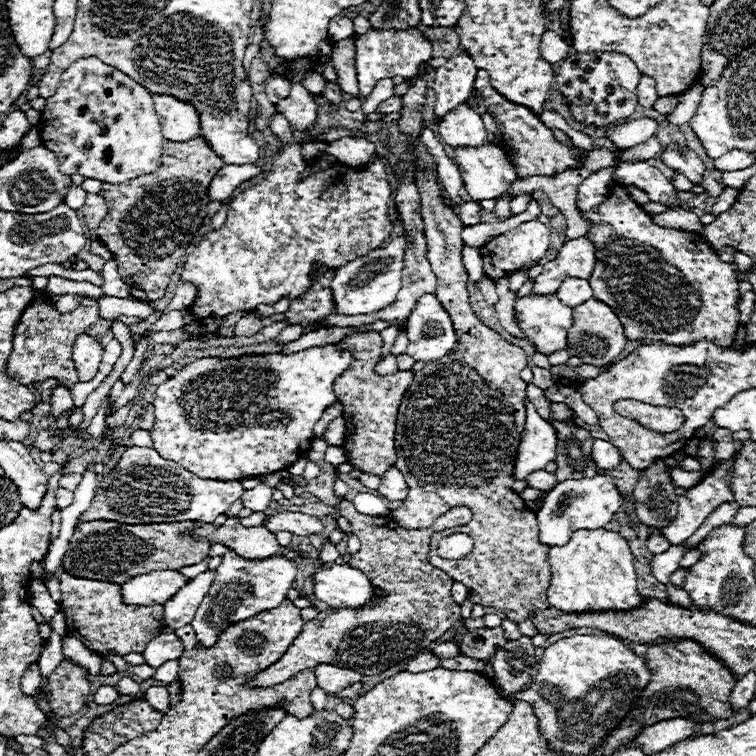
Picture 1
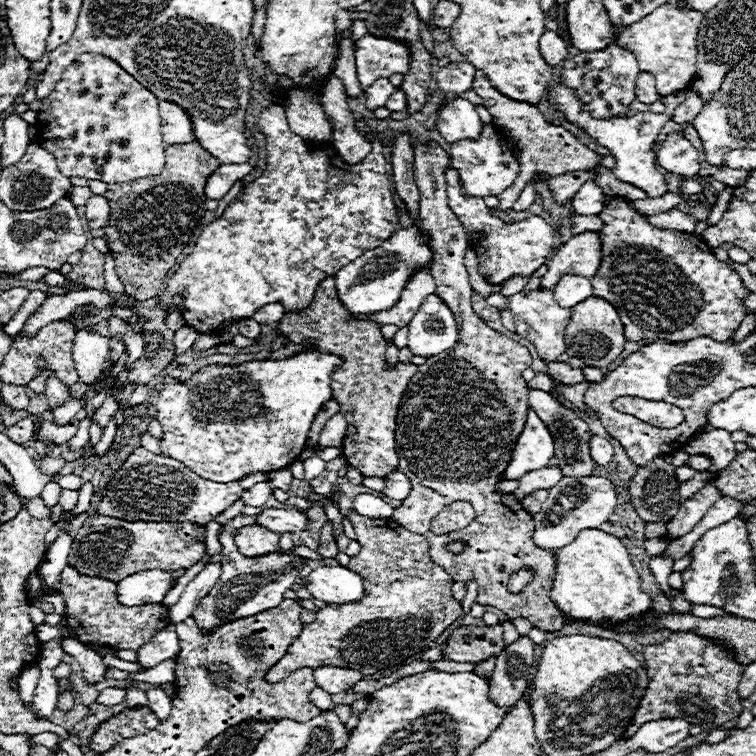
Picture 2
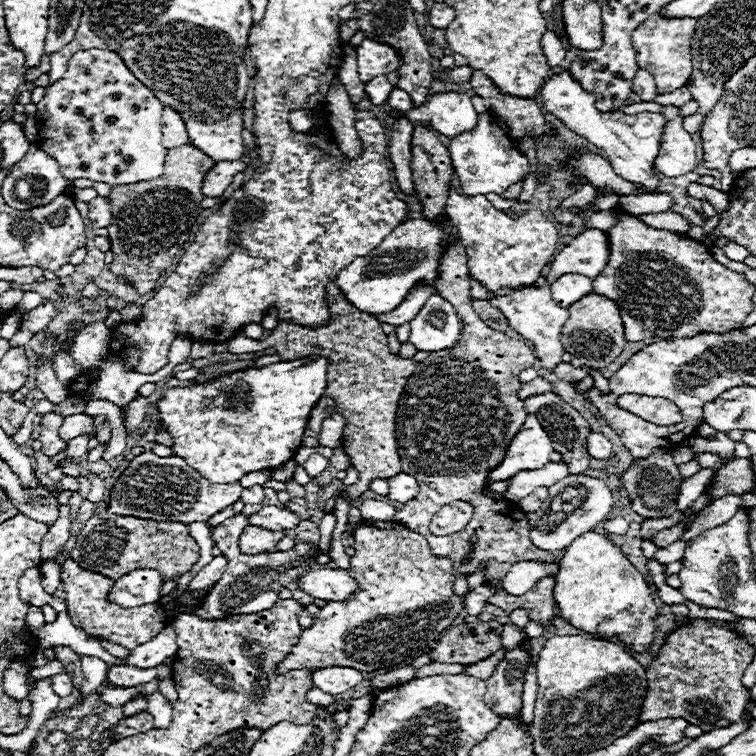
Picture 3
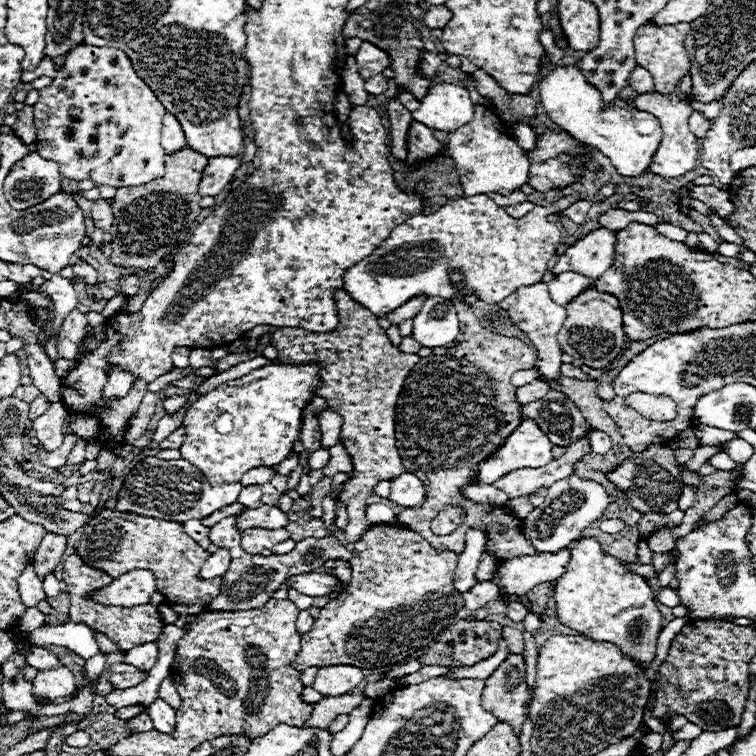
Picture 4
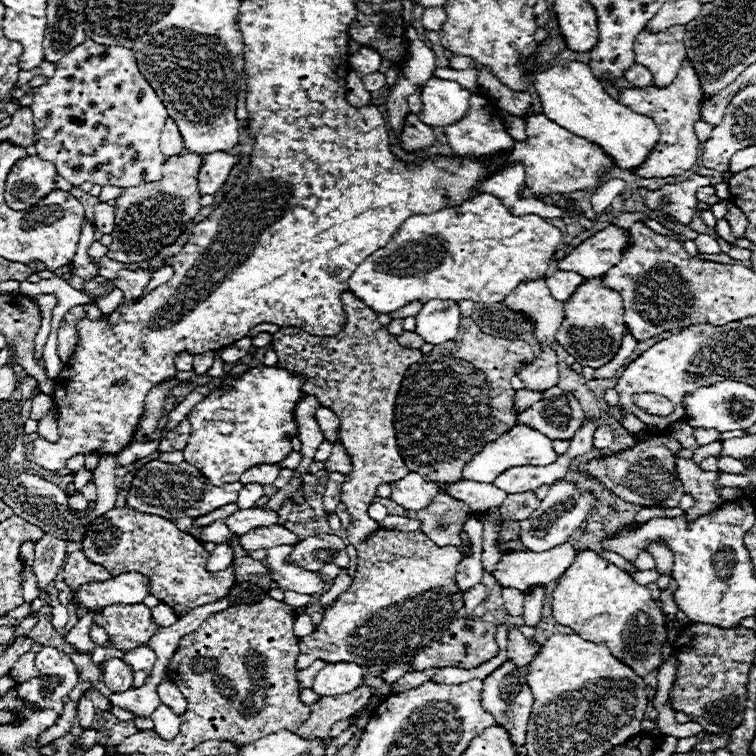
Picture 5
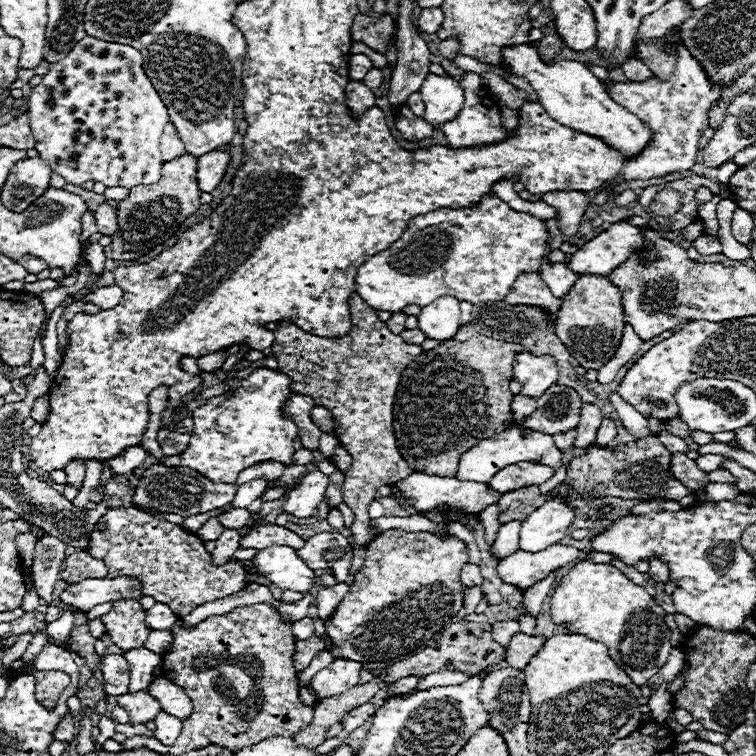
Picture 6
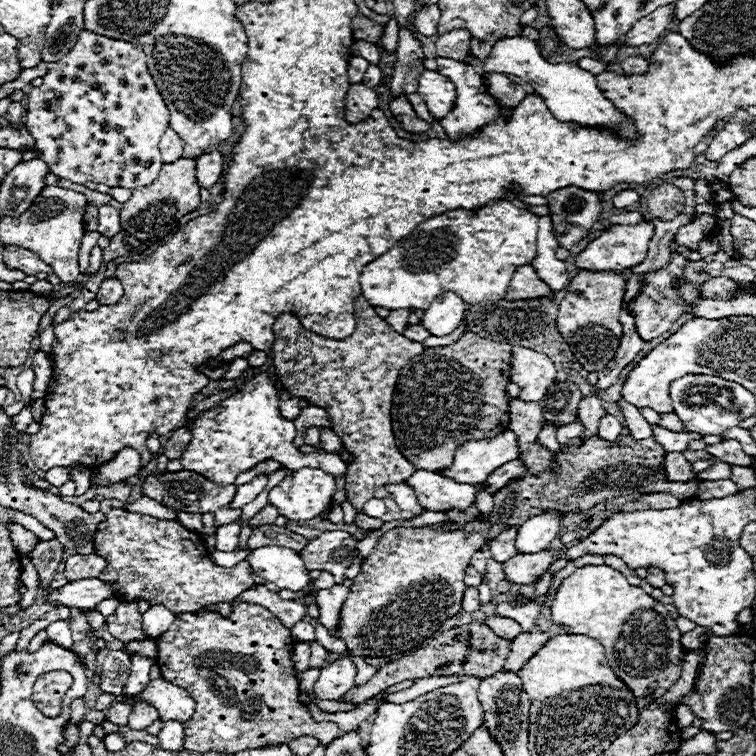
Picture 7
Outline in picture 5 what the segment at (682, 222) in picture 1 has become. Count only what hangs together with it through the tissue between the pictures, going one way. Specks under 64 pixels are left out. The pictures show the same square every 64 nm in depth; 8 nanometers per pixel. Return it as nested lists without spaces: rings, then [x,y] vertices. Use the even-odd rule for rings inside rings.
[[[626,212],[626,214],[620,214],[612,224],[616,224],[616,226],[622,226],[622,228],[630,228],[634,222],[638,222],[638,220],[644,220],[646,216],[642,216],[642,214],[636,214],[636,212]]]

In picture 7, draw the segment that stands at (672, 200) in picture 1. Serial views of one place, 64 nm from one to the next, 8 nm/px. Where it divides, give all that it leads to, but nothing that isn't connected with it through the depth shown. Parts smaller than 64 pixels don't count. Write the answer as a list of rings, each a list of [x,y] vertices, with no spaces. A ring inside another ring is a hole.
[[[514,36],[514,38],[502,38],[502,40],[494,42],[492,52],[490,52],[488,60],[484,62],[484,70],[486,72],[500,72],[500,74],[514,74],[514,76],[526,80],[528,84],[532,84],[532,88],[544,98],[548,110],[552,110],[552,114],[556,118],[560,118],[562,122],[614,128],[620,136],[634,138],[634,122],[624,118],[624,114],[618,112],[614,108],[614,104],[608,102],[600,94],[596,80],[590,72],[586,72],[570,62],[562,62],[562,64],[546,62],[542,58],[536,42],[530,38]]]

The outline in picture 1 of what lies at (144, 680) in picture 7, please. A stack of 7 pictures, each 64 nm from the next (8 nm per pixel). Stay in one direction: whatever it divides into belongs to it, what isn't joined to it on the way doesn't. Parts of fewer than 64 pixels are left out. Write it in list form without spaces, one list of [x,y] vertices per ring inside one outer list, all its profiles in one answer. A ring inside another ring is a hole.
[[[168,628],[162,634],[158,634],[156,638],[152,638],[152,642],[148,642],[142,656],[148,666],[156,668],[156,666],[164,664],[166,660],[178,660],[182,652],[184,652],[184,646],[182,646],[180,638],[174,634],[174,630]]]

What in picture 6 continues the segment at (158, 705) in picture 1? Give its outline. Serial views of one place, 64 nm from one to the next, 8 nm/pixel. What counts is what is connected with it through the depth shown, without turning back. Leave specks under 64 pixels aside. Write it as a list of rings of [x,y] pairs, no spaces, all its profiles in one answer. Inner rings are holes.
[[[160,712],[154,722],[156,722],[154,736],[164,746],[172,746],[176,742],[176,738],[180,736],[180,732],[182,732],[182,722],[178,718],[172,718],[170,714],[164,714],[164,712]]]

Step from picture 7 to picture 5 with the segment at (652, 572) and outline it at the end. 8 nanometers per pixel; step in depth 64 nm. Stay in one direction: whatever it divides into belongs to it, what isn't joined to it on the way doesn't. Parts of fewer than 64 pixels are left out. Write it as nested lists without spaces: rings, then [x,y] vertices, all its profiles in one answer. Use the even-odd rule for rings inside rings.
[[[654,542],[654,546],[648,548],[648,552],[652,554],[654,564],[656,564],[654,570],[658,570],[660,574],[670,574],[670,568],[672,568],[672,552],[668,550],[668,546]]]

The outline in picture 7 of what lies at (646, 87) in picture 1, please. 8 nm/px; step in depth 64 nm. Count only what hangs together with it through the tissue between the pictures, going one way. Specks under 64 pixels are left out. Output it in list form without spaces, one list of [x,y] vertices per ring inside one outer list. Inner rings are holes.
[[[630,56],[622,60],[622,70],[624,74],[644,74],[648,70],[648,60],[644,56]]]

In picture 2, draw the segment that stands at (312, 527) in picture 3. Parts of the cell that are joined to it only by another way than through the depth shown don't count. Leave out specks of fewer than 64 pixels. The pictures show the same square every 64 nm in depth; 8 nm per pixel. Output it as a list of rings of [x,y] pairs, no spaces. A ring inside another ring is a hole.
[[[308,530],[292,534],[292,540],[294,540],[294,546],[308,546],[308,548],[312,548],[312,550],[316,550],[316,548],[318,548],[318,542],[310,536],[310,532],[308,532]]]

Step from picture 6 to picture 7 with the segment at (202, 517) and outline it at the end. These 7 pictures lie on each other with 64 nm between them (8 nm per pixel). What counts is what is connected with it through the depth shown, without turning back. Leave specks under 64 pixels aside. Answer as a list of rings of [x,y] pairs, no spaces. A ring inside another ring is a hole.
[[[174,510],[174,512],[176,512],[180,524],[182,524],[186,530],[202,530],[202,528],[204,528],[200,514],[186,514],[186,512],[178,512],[178,510]]]

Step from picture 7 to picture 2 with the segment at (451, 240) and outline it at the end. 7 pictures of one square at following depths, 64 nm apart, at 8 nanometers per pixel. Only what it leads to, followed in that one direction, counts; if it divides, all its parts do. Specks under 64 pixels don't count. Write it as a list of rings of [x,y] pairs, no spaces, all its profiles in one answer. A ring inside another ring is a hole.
[[[448,168],[446,172],[446,182],[448,182],[448,192],[450,192],[450,210],[456,214],[460,224],[464,226],[464,232],[476,232],[480,234],[472,242],[472,250],[478,258],[478,272],[482,278],[492,284],[504,284],[506,280],[514,276],[526,276],[530,278],[550,256],[554,250],[554,234],[556,230],[540,216],[528,216],[520,222],[508,224],[494,216],[490,208],[484,204],[484,198],[466,198],[460,192],[460,182],[458,182],[458,172],[454,168]],[[416,224],[408,228],[396,230],[382,246],[368,250],[348,266],[336,272],[336,290],[340,292],[340,300],[344,302],[346,310],[352,314],[374,314],[382,310],[390,310],[398,300],[408,284],[410,276],[420,268],[432,266],[432,250],[428,246],[428,236]]]

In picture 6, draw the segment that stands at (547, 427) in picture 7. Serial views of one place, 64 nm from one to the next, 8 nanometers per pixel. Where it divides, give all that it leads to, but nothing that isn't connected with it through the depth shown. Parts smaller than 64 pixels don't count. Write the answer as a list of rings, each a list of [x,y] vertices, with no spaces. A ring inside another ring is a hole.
[[[516,428],[500,432],[494,438],[484,438],[476,446],[472,446],[468,452],[464,452],[460,456],[460,462],[458,462],[456,478],[468,480],[468,482],[484,482],[486,484],[504,466],[516,464],[516,462],[532,462],[532,460],[540,460],[544,466],[550,466],[555,470],[555,475],[551,478],[551,483],[543,483],[539,486],[542,494],[547,494],[560,484],[560,482],[565,480],[566,468],[563,467],[562,452],[556,448],[554,438],[550,434],[544,434],[544,432],[532,432],[528,438],[522,438],[520,430],[516,430]]]

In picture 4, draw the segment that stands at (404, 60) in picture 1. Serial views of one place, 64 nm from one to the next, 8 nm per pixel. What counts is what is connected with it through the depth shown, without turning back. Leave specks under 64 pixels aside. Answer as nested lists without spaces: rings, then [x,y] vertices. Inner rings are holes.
[[[362,42],[360,50],[354,58],[356,58],[358,72],[364,80],[376,74],[381,74],[383,70],[391,66],[388,54],[384,50],[380,50],[378,46],[370,46],[368,42]]]

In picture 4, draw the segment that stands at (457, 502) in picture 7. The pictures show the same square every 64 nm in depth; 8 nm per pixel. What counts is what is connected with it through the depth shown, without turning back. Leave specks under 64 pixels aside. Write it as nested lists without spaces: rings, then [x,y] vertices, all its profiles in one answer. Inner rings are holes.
[[[404,472],[400,478],[390,480],[390,484],[392,484],[392,492],[390,492],[388,498],[392,502],[406,506],[406,508],[416,508],[416,506],[424,504],[426,488],[416,474]],[[472,482],[462,488],[462,496],[468,500],[474,500],[478,504],[490,504],[490,506],[502,506],[508,496],[506,492],[498,490],[492,484],[482,484],[482,482]]]

